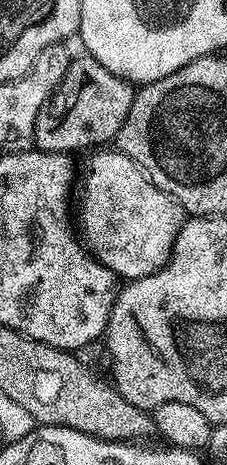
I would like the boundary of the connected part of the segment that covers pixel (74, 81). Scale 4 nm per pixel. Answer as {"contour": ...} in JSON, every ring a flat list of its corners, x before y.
{"contour":[[88,55,71,61,66,78,38,114,38,122,34,124,35,147,41,152,77,154,83,148,92,150,107,145,104,144,107,140,108,143,115,141,136,94,137,89,131,82,118,78,118,74,110,74,94,57]]}

